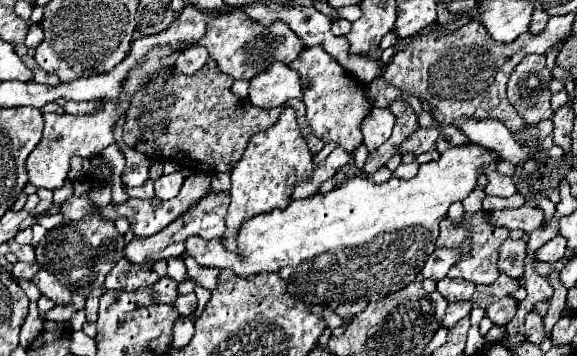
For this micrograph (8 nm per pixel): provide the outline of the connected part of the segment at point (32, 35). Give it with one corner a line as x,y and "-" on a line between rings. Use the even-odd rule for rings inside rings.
32,23
30,29
28,29
28,35
26,35
24,45
30,47
30,49
36,49
42,41
44,41
44,31
42,31
42,27
40,27
38,23

